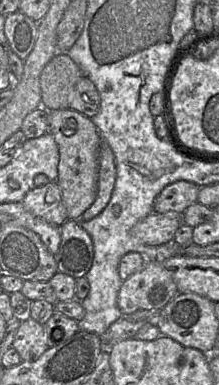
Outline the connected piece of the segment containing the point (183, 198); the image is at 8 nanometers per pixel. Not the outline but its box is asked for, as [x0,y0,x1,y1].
[153,180,202,213]

